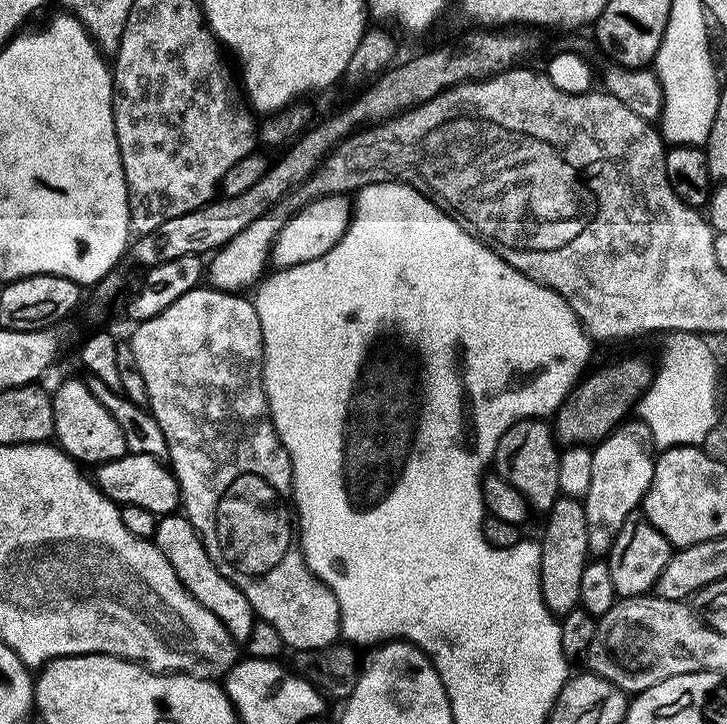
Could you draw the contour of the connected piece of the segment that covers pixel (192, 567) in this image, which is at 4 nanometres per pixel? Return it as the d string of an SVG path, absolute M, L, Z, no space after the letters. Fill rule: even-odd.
M180 515L165 516L157 523L154 537L157 550L162 554L162 558L166 558L166 562L170 562L170 566L174 566L178 582L186 586L188 593L203 608L210 610L214 618L218 618L227 626L237 645L247 645L258 619L256 611L250 606L246 594L242 594L242 590L238 590L238 586L234 586L234 582L230 582L230 578L226 578L222 570L218 570L218 566L214 566L198 530L194 530L191 519L187 515Z

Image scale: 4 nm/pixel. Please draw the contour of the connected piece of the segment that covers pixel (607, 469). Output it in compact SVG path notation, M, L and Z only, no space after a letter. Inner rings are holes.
M635 423L613 432L592 453L594 479L590 494L582 501L582 519L586 526L590 526L590 538L612 538L619 545L629 527L628 519L641 511L646 494L654 482L656 460L648 453L650 433L643 423Z

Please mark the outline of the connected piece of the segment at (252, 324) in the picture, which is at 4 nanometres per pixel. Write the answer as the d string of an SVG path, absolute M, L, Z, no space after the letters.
M211 286L195 288L190 294L183 296L170 310L158 314L152 320L143 321L136 332L136 349L132 356L136 359L136 368L144 379L144 388L148 391L148 404L152 407L151 419L154 421L159 435L164 435L168 443L170 467L180 483L181 489L188 488L252 488L255 484L284 484L290 486L294 482L294 466L284 444L280 441L272 422L272 407L268 405L268 392L264 389L264 335L262 322L258 318L258 310L251 299L240 294L217 292Z

